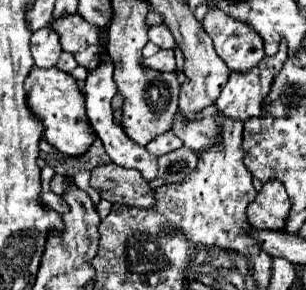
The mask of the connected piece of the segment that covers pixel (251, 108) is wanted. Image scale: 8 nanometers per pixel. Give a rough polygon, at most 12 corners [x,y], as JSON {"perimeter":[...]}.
{"perimeter":[[285,47],[249,75],[233,75],[217,99],[227,119],[261,117],[287,59]]}

